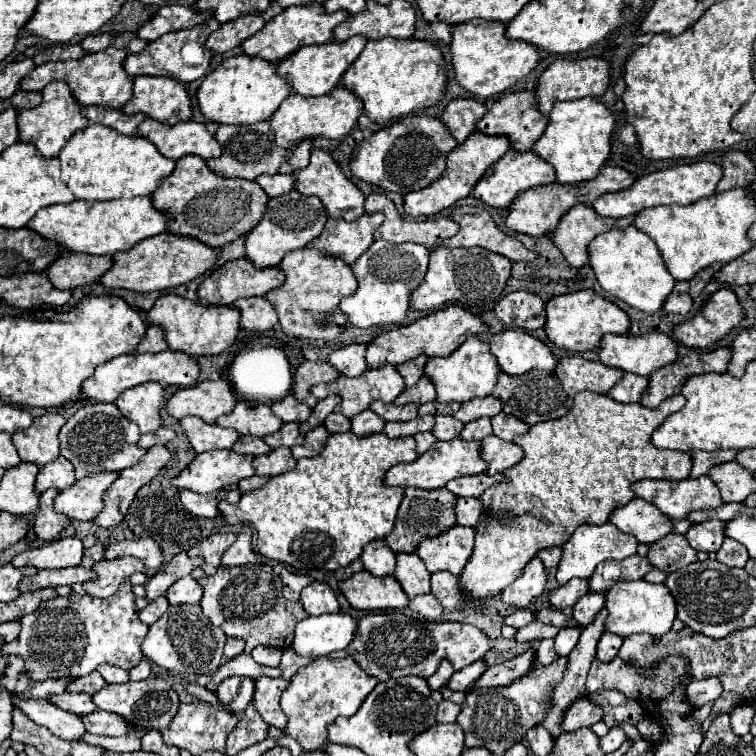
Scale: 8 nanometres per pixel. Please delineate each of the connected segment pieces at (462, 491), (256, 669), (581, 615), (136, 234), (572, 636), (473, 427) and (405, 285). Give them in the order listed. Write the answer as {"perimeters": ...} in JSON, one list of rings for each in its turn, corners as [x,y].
{"perimeters":[[[[481,473],[473,477],[457,477],[447,485],[447,489],[459,497],[481,497],[481,493],[489,489],[489,485],[493,483],[495,483],[495,477]]],[[[241,653],[237,655],[237,659],[227,661],[225,665],[221,665],[215,673],[211,683],[207,685],[209,691],[215,691],[219,687],[219,683],[227,677],[251,677],[253,681],[257,681],[259,677],[281,677],[281,667],[265,667],[253,661],[253,657],[249,653]]],[[[589,591],[573,605],[573,619],[579,623],[579,627],[587,627],[593,623],[595,615],[603,609],[605,595],[597,591]]],[[[133,197],[119,201],[83,201],[75,199],[67,205],[49,205],[37,211],[37,215],[27,223],[29,229],[39,235],[53,239],[75,253],[87,255],[113,255],[117,251],[127,251],[139,241],[165,233],[169,215],[155,209],[151,197]]],[[[575,627],[575,629],[561,629],[557,633],[557,637],[555,637],[555,645],[553,645],[555,653],[567,657],[573,651],[573,647],[577,645],[577,641],[579,641],[579,633],[581,633],[579,627]]],[[[481,417],[481,419],[477,419],[477,421],[467,423],[459,437],[461,437],[461,439],[467,439],[467,441],[473,441],[473,439],[481,441],[481,439],[485,439],[485,437],[489,437],[489,435],[491,435],[491,419],[489,419],[489,417]]],[[[377,239],[353,265],[353,273],[359,281],[359,289],[353,297],[341,301],[341,311],[349,315],[349,323],[355,327],[373,327],[373,325],[399,325],[407,317],[411,293],[421,285],[427,273],[429,251],[423,245],[415,243],[389,243]]]]}

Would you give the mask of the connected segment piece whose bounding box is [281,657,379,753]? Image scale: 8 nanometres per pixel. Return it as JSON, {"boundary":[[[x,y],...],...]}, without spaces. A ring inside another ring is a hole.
{"boundary":[[[349,657],[315,659],[311,665],[297,671],[281,695],[281,707],[289,717],[285,733],[291,735],[307,753],[321,749],[327,743],[327,725],[333,723],[333,719],[339,715],[355,715],[377,683],[377,679],[361,671],[361,667],[357,667],[357,663]]]}

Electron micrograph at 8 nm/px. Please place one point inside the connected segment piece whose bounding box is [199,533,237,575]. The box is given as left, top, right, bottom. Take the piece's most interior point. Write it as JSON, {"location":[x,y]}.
{"location":[211,549]}

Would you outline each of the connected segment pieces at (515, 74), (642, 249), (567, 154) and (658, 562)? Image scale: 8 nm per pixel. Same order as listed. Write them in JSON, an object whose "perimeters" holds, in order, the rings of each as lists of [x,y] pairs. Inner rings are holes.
{"perimeters":[[[[473,19],[469,23],[461,23],[453,27],[453,69],[455,79],[461,87],[479,97],[501,95],[523,81],[541,61],[539,49],[525,41],[513,41],[505,37],[505,25],[499,21],[483,21]]],[[[633,225],[627,229],[613,229],[597,235],[589,243],[589,263],[595,271],[597,281],[609,295],[649,315],[663,309],[669,293],[675,287],[675,279],[669,275],[653,239],[649,239],[649,235]]],[[[583,97],[577,101],[557,103],[549,115],[549,125],[541,139],[533,145],[533,151],[555,167],[557,181],[565,185],[589,181],[599,175],[611,153],[611,141],[615,133],[613,113],[593,97]]],[[[673,533],[673,535],[667,535],[667,539],[653,543],[647,557],[651,559],[651,563],[657,569],[673,573],[673,571],[697,561],[697,551],[689,547],[689,543],[683,535]]]]}

